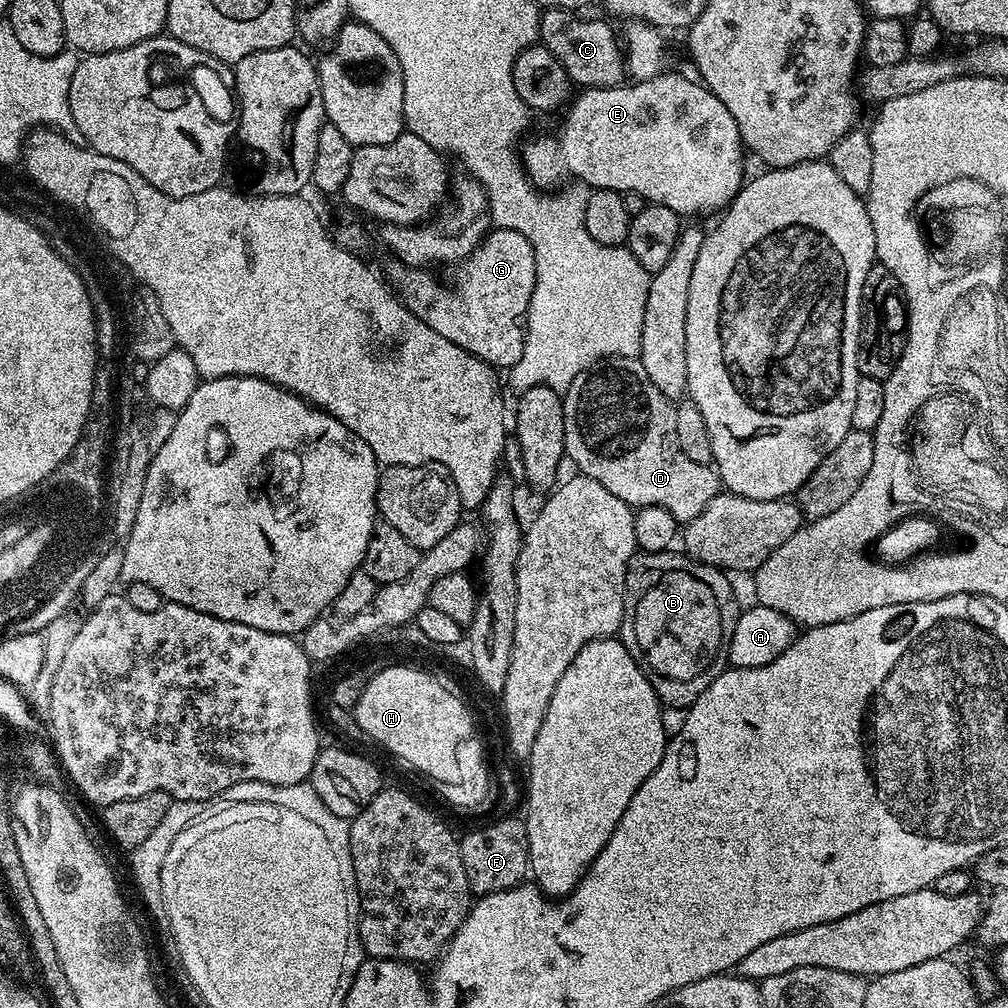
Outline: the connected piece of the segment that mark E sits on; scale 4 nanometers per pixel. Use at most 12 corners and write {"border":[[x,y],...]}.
{"border":[[665,70],[567,105],[589,189],[681,218],[746,183],[738,122]]}

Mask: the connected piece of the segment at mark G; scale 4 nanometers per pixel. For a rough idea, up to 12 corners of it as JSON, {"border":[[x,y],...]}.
{"border":[[493,227],[443,288],[387,279],[454,346],[511,370],[524,349],[534,246]]}

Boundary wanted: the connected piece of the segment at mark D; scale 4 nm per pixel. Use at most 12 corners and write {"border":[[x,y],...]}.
{"border":[[639,358],[563,393],[564,454],[633,510],[688,524],[722,491],[678,446]]}

